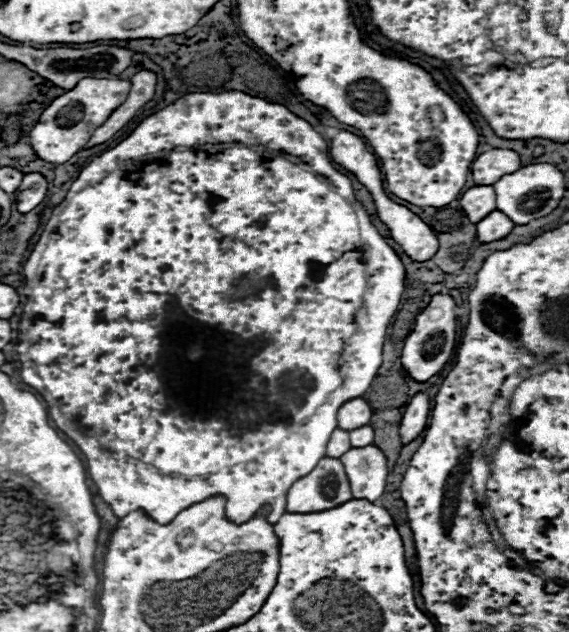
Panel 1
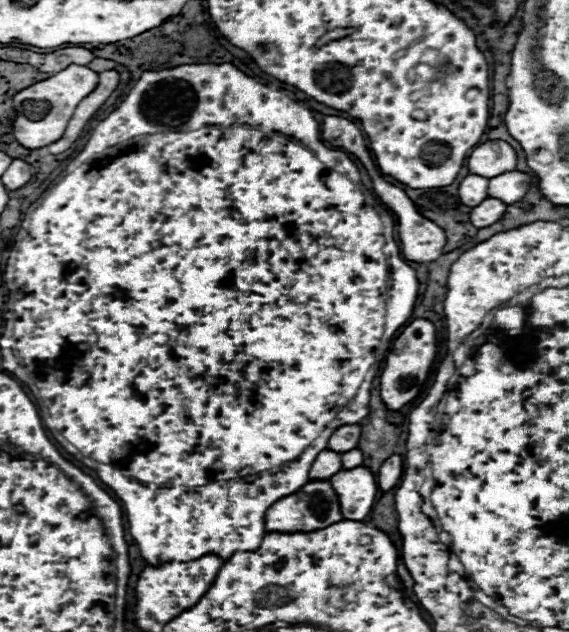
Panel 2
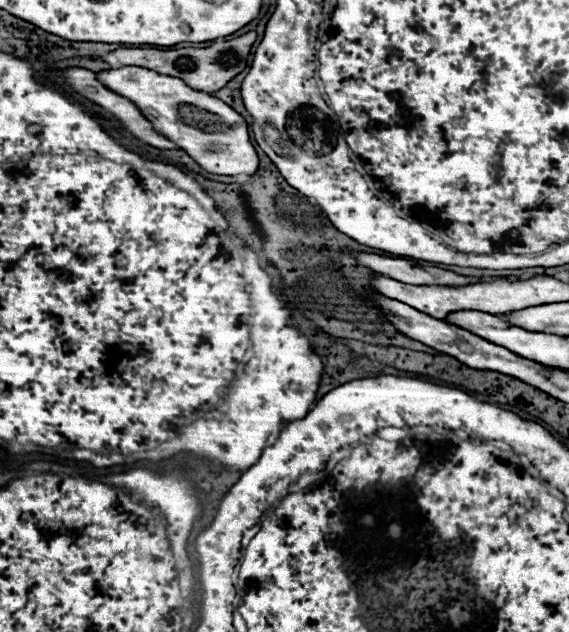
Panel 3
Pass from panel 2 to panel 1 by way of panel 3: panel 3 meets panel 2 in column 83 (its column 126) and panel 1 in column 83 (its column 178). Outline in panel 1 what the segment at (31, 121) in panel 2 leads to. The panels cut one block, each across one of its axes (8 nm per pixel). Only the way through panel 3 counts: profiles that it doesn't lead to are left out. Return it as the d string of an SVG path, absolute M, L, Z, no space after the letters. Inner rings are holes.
M84 78L78 82L74 90L68 90L66 94L58 96L40 116L38 124L30 132L30 144L44 162L52 164L64 164L74 154L78 154L92 132L108 120L108 116L128 98L132 84L130 80L106 80L106 78Z

